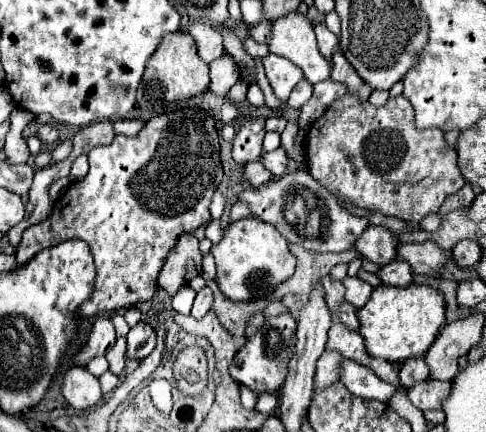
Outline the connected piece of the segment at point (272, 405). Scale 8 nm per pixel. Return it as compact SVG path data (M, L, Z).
M265 392L265 394L261 394L259 400L257 400L257 406L255 406L255 410L265 412L265 414L273 414L275 408L277 408L277 396L275 396L273 392Z

